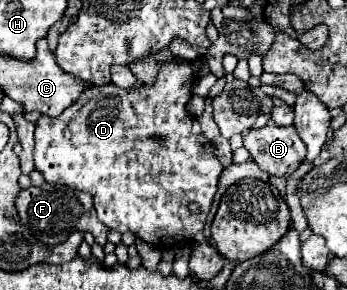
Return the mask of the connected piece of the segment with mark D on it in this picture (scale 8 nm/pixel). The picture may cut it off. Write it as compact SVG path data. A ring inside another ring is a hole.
M182 60L180 64L162 64L158 80L152 86L140 84L134 90L116 90L114 84L88 86L84 96L74 104L78 110L72 118L70 108L66 108L56 118L40 116L36 122L36 170L42 172L44 180L50 184L90 192L94 196L98 220L110 230L120 234L132 232L156 248L174 248L182 242L194 240L204 230L224 166L216 158L212 144L202 134L198 120L186 110L192 86L194 70L188 60ZM188 202L198 202L202 212L194 216L188 210Z

